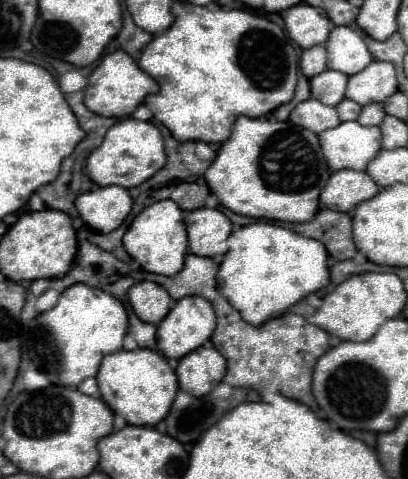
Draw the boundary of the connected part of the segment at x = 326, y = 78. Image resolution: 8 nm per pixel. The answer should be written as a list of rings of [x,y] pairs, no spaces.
[[[326,70],[314,78],[310,78],[310,88],[312,88],[312,98],[320,100],[326,106],[336,106],[338,102],[344,100],[344,90],[346,90],[348,76],[336,70]]]

